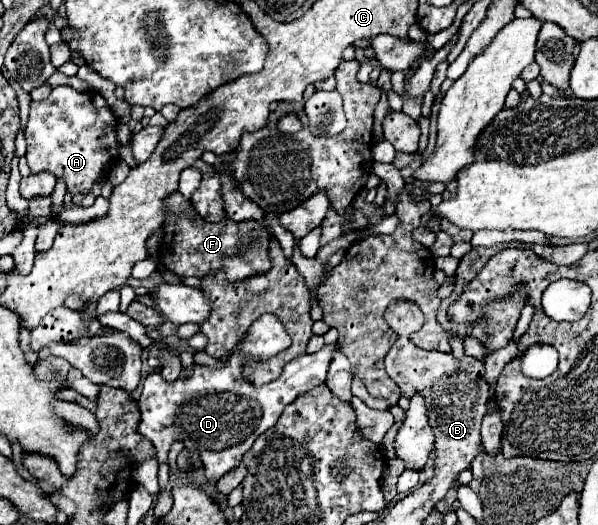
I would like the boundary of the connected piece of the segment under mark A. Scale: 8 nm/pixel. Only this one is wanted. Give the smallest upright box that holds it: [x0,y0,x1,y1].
[24,85,120,195]

